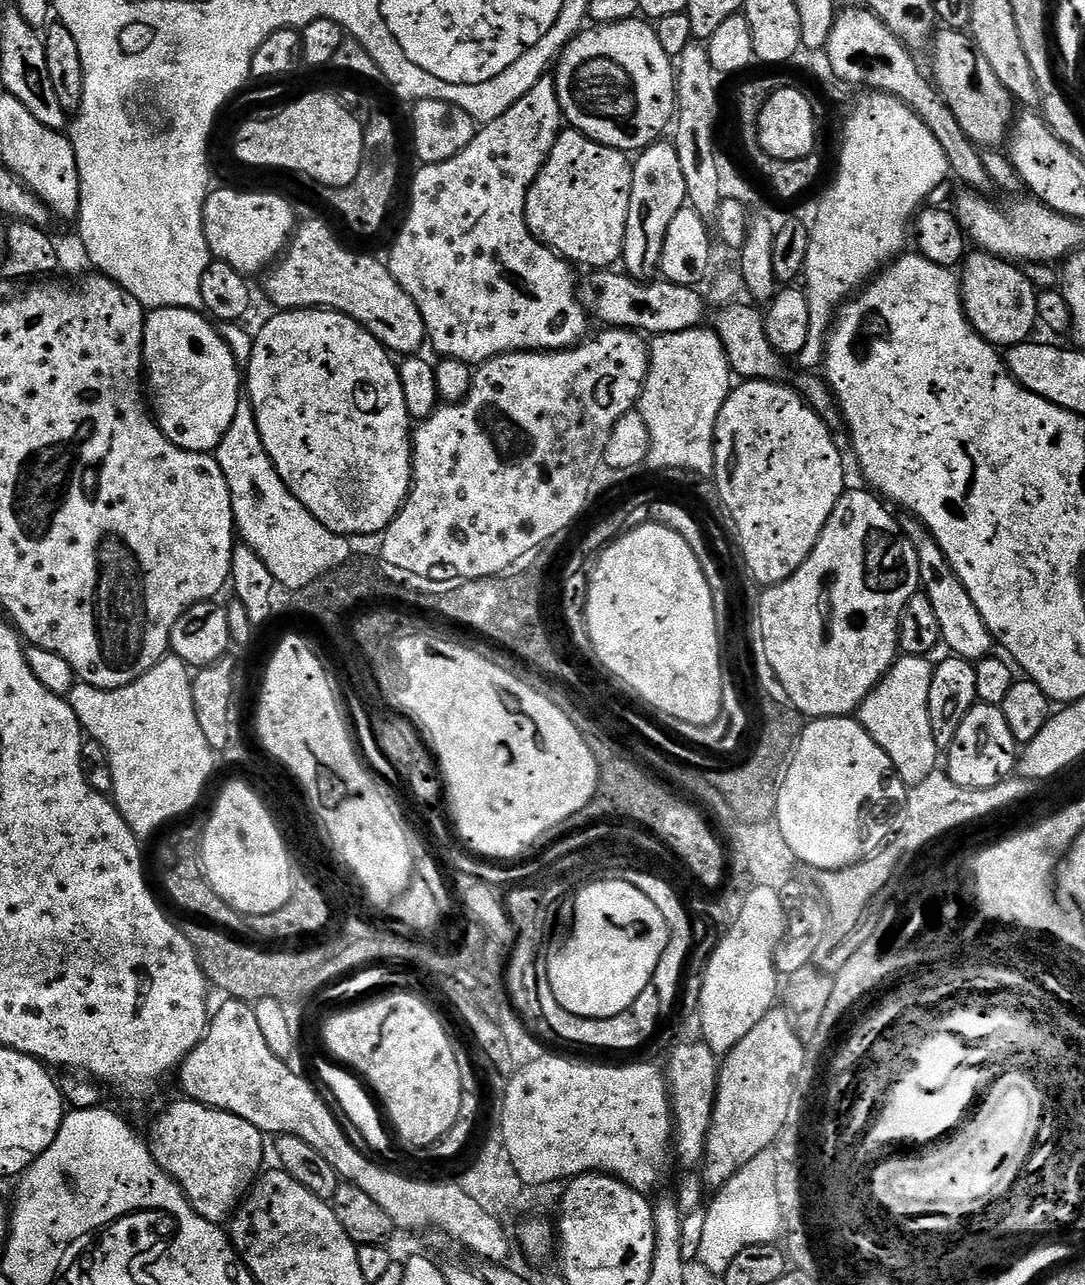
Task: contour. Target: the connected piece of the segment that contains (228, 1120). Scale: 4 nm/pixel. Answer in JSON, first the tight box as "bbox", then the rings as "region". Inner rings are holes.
{"bbox":[146,1099,265,1225],"region":[[[179,1099],[153,1122],[152,1137],[149,1135],[146,1140],[148,1149],[152,1151],[154,1162],[158,1162],[160,1169],[182,1189],[190,1207],[211,1224],[223,1225],[240,1207],[244,1197],[251,1192],[252,1185],[265,1167],[265,1133],[250,1126],[246,1118],[238,1118],[229,1112],[199,1104],[196,1100]]]}

